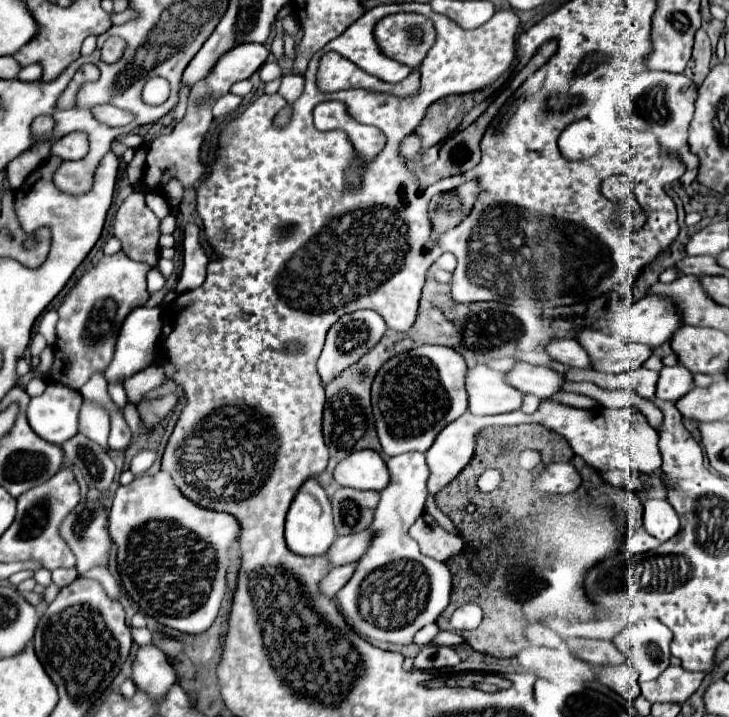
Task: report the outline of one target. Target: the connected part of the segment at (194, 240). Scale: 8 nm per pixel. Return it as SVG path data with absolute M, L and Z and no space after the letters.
M188 223L183 228L183 269L177 282L179 294L197 288L203 282L209 256L199 242L199 234L200 228L196 224Z

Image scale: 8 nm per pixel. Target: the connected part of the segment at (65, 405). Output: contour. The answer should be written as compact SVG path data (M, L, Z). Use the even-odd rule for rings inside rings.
M49 382L47 390L29 402L29 426L43 440L61 446L77 434L77 416L81 402L83 398L77 390Z

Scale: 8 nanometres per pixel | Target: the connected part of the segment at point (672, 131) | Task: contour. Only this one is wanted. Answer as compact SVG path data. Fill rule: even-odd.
M645 70L631 78L631 114L629 118L639 118L635 128L653 132L659 138L663 148L681 156L681 160L687 164L687 170L699 168L699 158L691 152L687 144L691 116L695 114L695 96L699 96L699 86L693 80L689 80L685 74Z

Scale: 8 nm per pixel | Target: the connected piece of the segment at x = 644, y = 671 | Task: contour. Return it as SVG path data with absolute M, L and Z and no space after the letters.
M647 618L625 628L613 642L633 664L641 682L655 680L665 670L665 652L663 646L649 642L671 642L671 630L659 620Z

